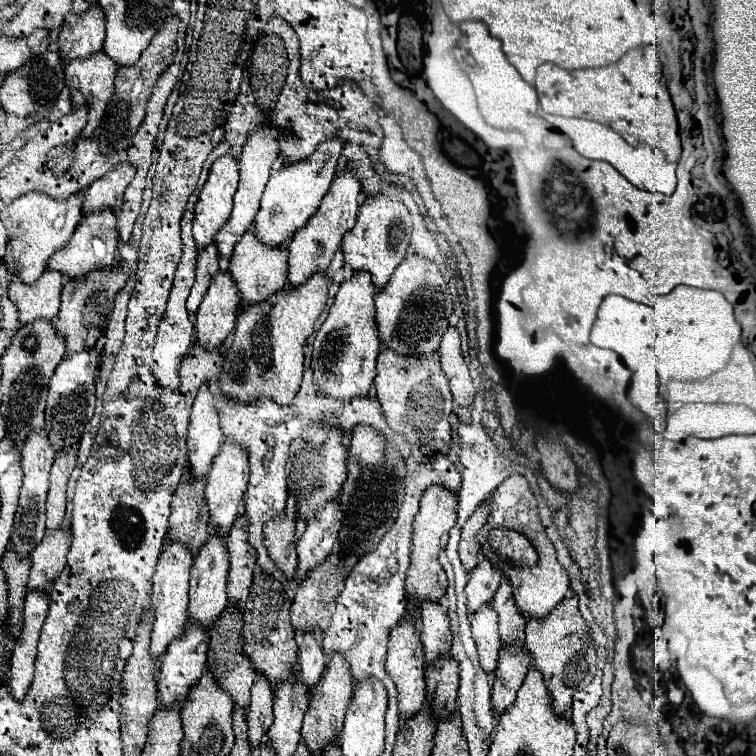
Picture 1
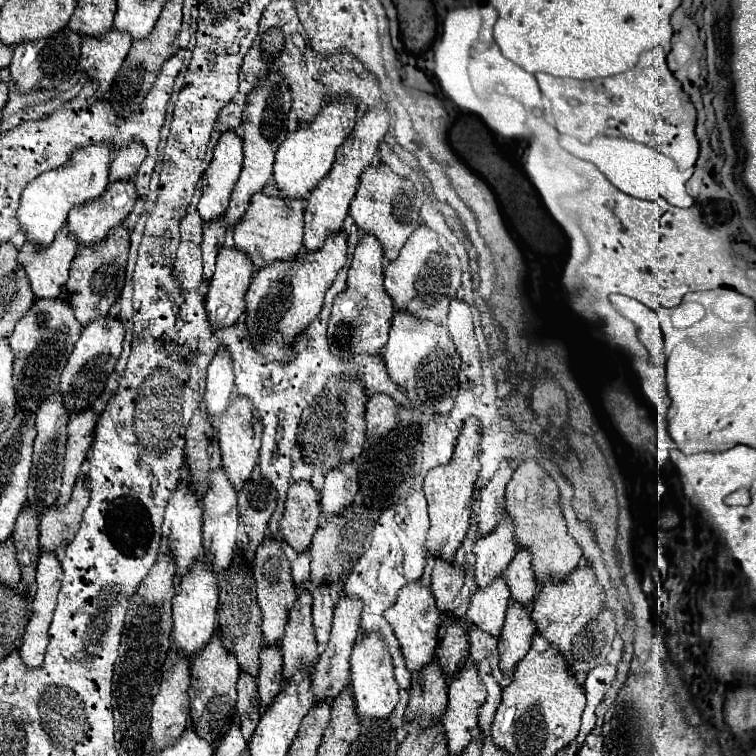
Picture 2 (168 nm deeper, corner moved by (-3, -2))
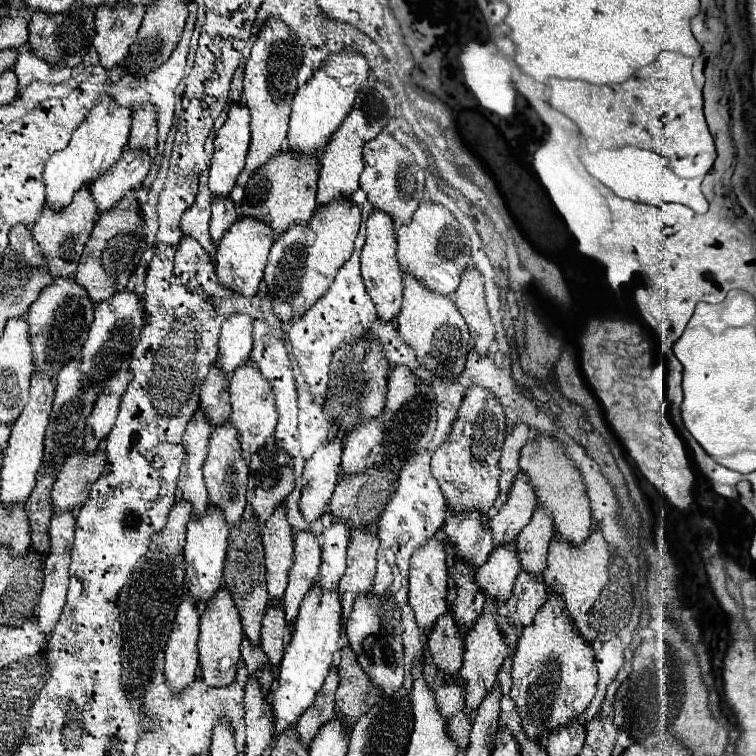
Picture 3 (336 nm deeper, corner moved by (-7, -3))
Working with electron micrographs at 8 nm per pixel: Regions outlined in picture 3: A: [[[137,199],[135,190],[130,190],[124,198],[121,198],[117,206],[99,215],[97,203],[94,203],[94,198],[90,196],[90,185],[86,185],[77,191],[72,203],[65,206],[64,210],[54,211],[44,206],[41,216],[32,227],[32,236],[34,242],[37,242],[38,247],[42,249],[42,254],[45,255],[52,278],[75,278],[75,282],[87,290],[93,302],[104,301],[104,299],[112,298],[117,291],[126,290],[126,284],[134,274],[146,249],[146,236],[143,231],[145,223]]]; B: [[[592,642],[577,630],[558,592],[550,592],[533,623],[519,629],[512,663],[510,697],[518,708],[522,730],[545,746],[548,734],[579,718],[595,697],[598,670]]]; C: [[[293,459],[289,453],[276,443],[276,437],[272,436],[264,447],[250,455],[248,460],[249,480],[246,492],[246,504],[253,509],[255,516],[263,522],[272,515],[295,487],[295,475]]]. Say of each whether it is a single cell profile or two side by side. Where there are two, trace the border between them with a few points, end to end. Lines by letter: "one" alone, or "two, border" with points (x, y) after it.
A: two, border (99, 215), (84, 243), (73, 275), (74, 277)
B: one
C: one

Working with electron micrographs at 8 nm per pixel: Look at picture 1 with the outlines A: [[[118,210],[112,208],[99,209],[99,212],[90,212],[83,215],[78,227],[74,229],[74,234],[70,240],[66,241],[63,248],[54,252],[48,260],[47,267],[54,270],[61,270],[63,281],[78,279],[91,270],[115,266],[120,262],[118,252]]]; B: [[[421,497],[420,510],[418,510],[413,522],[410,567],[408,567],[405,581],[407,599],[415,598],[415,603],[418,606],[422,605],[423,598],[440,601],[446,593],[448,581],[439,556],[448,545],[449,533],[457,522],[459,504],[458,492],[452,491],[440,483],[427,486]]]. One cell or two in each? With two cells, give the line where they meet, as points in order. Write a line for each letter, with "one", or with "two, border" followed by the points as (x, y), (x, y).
A: one
B: one

